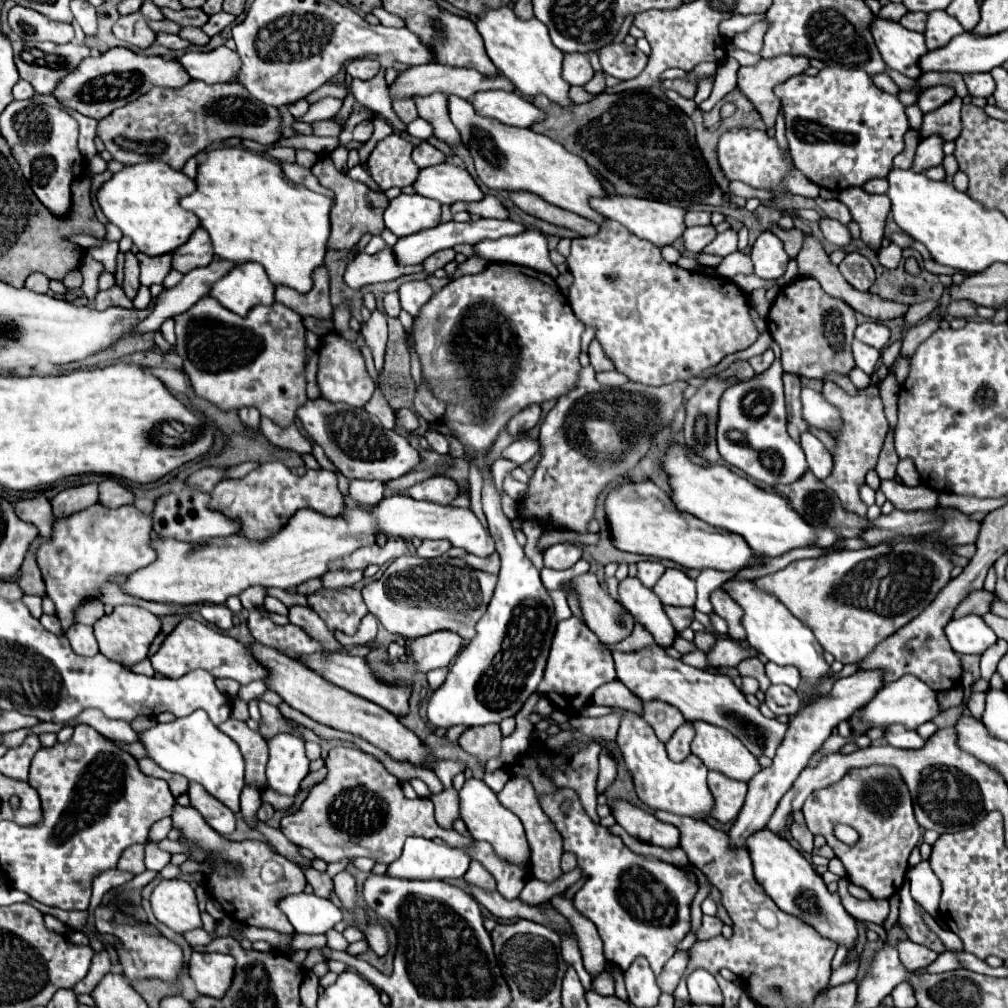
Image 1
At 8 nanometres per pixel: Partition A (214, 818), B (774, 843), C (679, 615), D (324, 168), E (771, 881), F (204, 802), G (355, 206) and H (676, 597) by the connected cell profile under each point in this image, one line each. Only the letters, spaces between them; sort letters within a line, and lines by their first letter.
A F
B E
C
D G
H

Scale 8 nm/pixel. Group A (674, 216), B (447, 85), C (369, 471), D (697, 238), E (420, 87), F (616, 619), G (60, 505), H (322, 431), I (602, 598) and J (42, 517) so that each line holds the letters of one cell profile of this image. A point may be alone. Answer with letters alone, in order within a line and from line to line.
A
B E
C H
D
F I
G
J

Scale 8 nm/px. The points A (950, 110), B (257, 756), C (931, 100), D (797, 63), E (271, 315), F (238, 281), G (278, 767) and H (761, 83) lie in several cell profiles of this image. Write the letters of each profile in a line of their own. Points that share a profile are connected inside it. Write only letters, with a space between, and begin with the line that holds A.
A
B
C
D H
E
F
G

